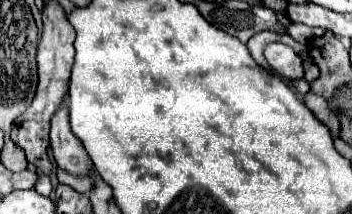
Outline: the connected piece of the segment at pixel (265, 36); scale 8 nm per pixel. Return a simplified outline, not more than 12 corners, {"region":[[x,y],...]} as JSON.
{"region":[[259,32],[249,40],[251,56],[265,64],[263,50],[271,42],[283,42],[301,52],[303,46],[289,34]]}

